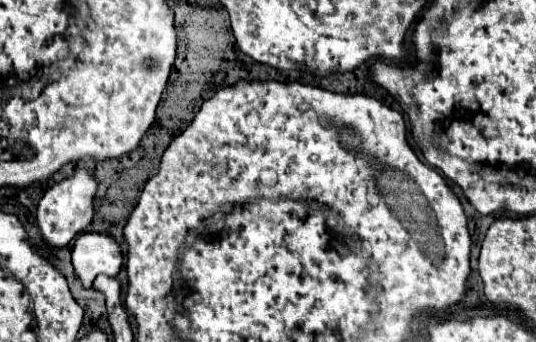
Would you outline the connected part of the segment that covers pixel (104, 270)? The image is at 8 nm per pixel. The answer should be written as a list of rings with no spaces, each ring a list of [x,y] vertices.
[[[85,233],[73,245],[73,267],[85,289],[91,289],[97,275],[115,277],[123,257],[119,245],[107,233]]]

